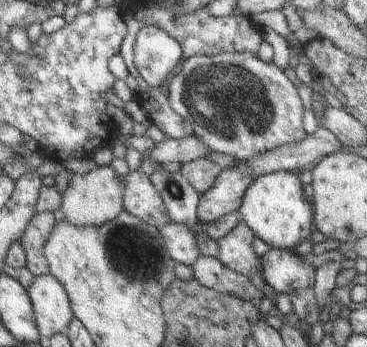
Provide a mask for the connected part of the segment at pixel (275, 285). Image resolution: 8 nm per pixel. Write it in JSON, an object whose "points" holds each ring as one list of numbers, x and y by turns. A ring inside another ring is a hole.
{"points":[[271,247,258,258,265,290,273,296,313,286,316,268,301,263,293,251]]}

